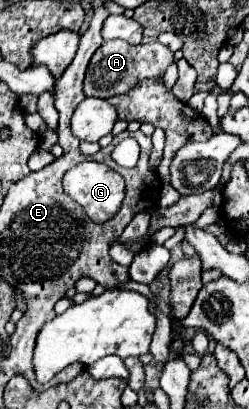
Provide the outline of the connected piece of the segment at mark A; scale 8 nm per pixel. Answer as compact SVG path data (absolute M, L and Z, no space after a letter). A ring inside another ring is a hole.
M110 40L104 42L92 56L90 66L86 70L84 80L84 94L86 96L98 96L98 98L110 98L120 96L132 90L136 82L142 82L144 78L160 78L170 64L174 64L174 54L170 48L162 46L160 42L146 42L132 46L124 40Z

